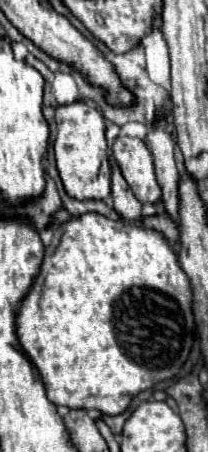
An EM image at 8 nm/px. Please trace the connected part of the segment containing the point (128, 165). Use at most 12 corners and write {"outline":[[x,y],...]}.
{"outline":[[119,135],[113,145],[133,195],[157,203],[161,187],[143,139]]}

